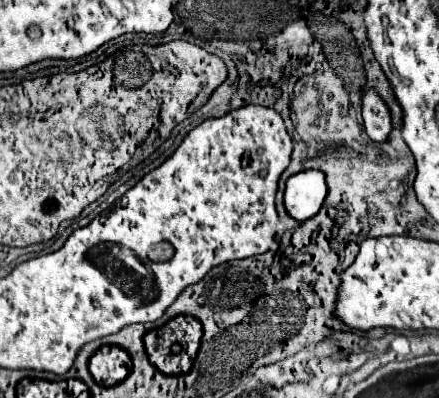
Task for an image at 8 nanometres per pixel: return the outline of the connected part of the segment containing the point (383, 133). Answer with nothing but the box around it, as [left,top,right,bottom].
[363,91,391,141]

